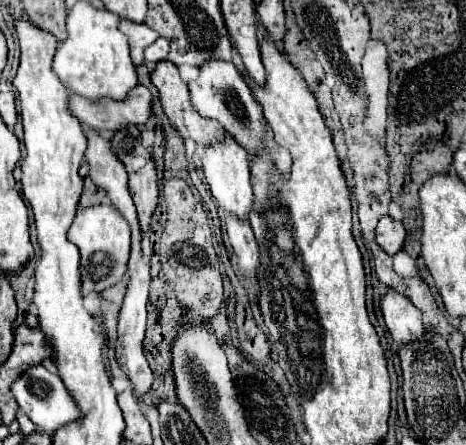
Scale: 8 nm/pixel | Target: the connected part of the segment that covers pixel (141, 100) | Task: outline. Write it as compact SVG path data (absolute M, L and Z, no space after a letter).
M136 85L130 91L130 95L126 95L126 99L122 101L102 97L100 101L92 103L90 99L70 93L68 109L80 123L96 131L100 129L116 131L128 123L142 125L150 117L150 101L152 101L150 91L142 85Z

